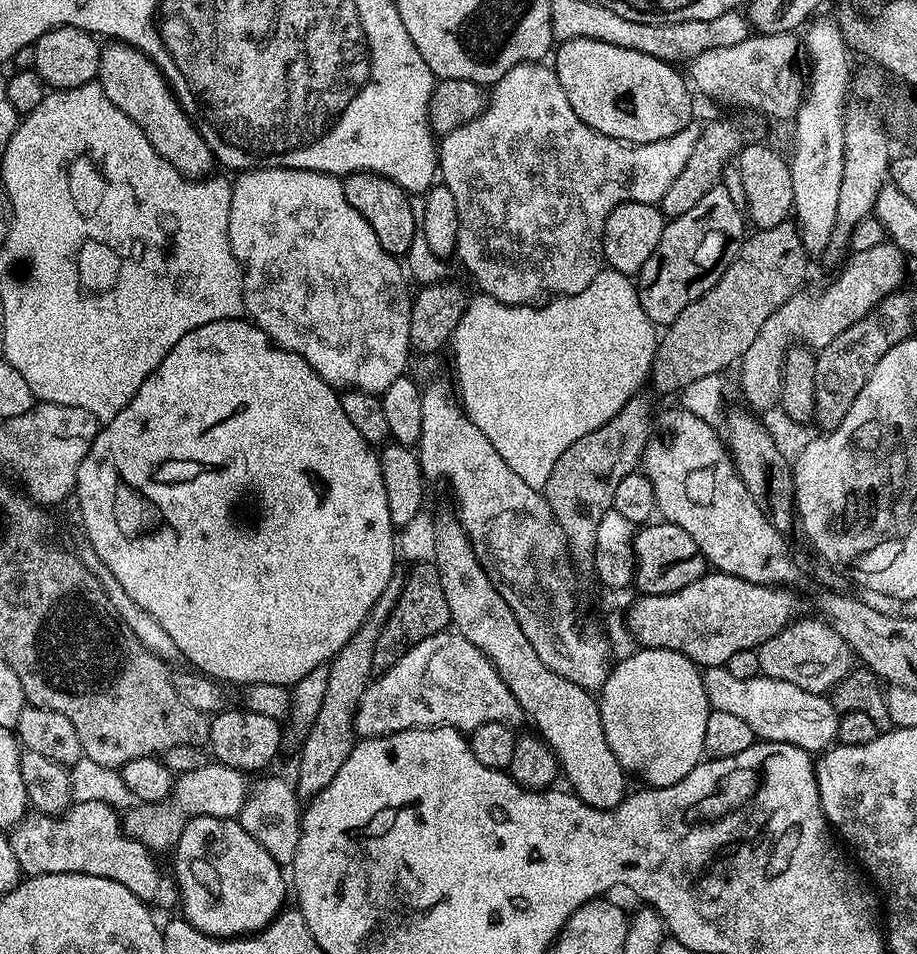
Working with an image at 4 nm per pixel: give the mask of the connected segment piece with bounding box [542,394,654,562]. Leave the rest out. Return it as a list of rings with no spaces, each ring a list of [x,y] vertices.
[[[644,394],[631,396],[610,422],[578,438],[578,442],[554,462],[554,470],[550,470],[542,495],[562,526],[571,555],[573,552],[578,559],[591,561],[602,514],[613,511],[618,484],[641,467],[644,450],[652,436],[653,419],[652,404]]]

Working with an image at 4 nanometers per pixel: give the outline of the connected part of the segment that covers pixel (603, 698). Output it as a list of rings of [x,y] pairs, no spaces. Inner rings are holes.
[[[641,647],[640,652],[625,660],[616,660],[604,687],[599,689],[598,703],[602,714],[602,730],[606,730],[606,742],[614,750],[614,758],[624,767],[625,773],[644,780],[645,785],[654,788],[674,786],[694,770],[706,756],[706,718],[710,711],[704,677],[701,669],[690,658],[665,648]]]

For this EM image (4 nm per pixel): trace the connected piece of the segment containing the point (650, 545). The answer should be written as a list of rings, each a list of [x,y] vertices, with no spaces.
[[[667,522],[654,523],[645,523],[635,533],[632,541],[636,555],[634,588],[637,588],[637,593],[646,596],[661,596],[682,590],[682,586],[690,586],[690,582],[694,582],[706,571],[704,556],[698,550],[694,538],[690,538],[690,534],[682,530],[682,526]]]

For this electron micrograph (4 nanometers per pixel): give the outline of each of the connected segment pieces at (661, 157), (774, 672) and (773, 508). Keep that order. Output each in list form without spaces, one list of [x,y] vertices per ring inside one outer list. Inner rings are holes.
[[[531,62],[514,66],[503,76],[497,84],[491,85],[486,96],[483,110],[473,120],[458,126],[456,130],[442,137],[438,144],[438,176],[448,187],[450,194],[454,194],[454,203],[458,205],[458,238],[456,239],[455,259],[464,263],[464,268],[476,279],[479,291],[485,296],[494,298],[503,304],[531,304],[539,306],[557,296],[573,296],[590,282],[605,267],[604,227],[606,218],[620,204],[626,202],[646,202],[647,204],[659,205],[660,199],[670,190],[674,178],[682,174],[690,154],[694,154],[694,145],[700,137],[701,125],[693,122],[688,124],[678,134],[670,134],[670,138],[662,138],[658,142],[649,144],[626,144],[622,140],[615,140],[606,134],[596,132],[578,114],[574,114],[574,106],[570,106],[570,98],[566,98],[566,90],[562,90],[562,82],[558,82],[555,67],[544,62]]]
[[[797,618],[781,632],[774,634],[774,638],[762,642],[760,647],[755,649],[763,675],[821,694],[831,693],[836,684],[846,678],[846,674],[854,667],[851,646],[844,641],[842,634],[838,634],[838,630],[834,630],[823,618],[815,619]]]
[[[743,407],[731,408],[727,409],[723,417],[722,432],[726,437],[728,455],[736,465],[736,473],[742,478],[746,490],[750,490],[752,497],[759,502],[761,510],[768,516],[768,521],[781,534],[788,534],[788,531],[794,528],[796,514],[792,464],[784,457],[783,450],[776,445],[776,440],[768,433],[766,425],[758,424],[754,420],[756,418],[749,413],[744,414]]]

